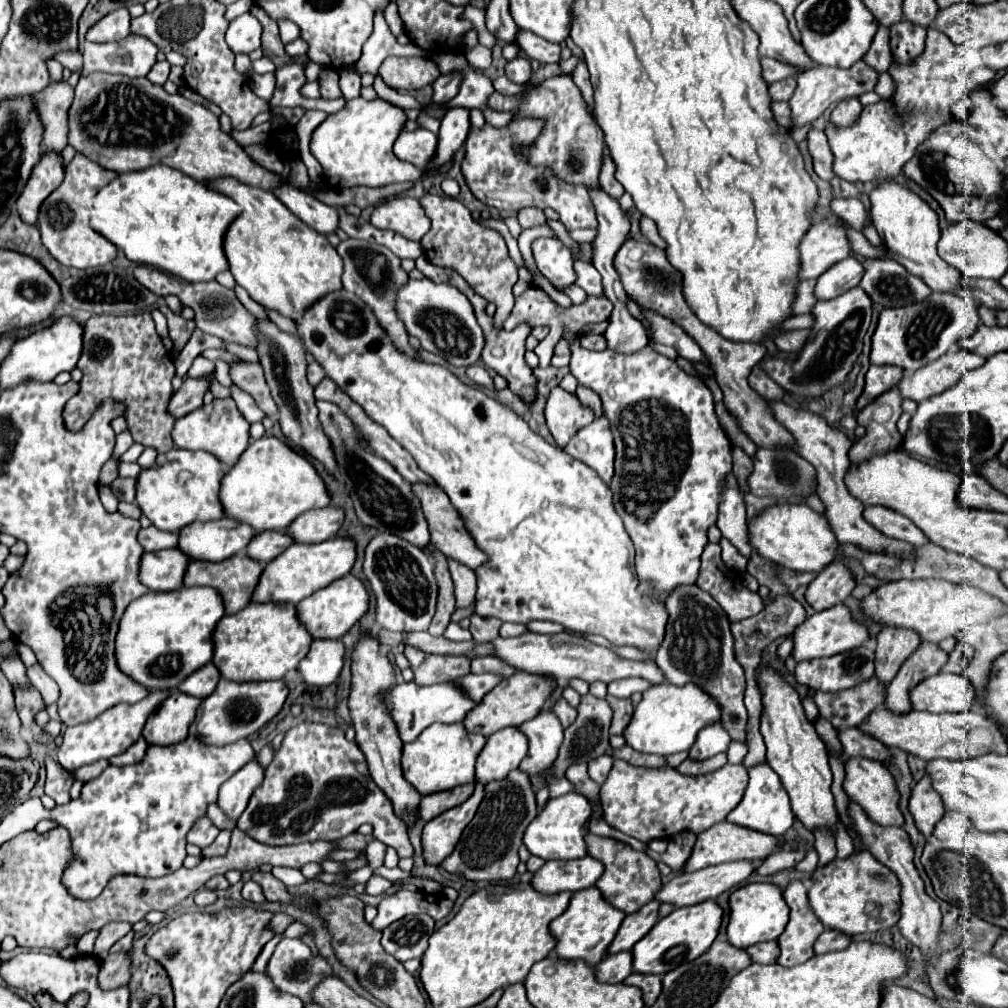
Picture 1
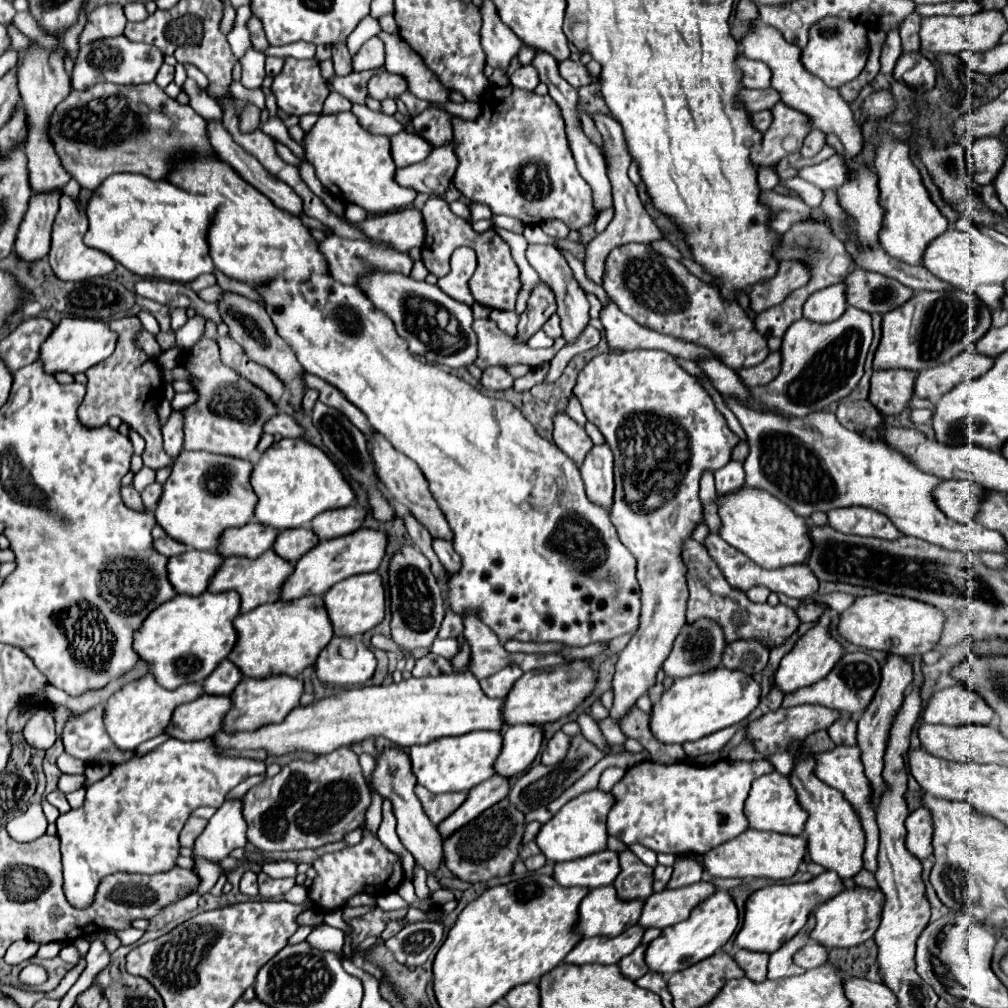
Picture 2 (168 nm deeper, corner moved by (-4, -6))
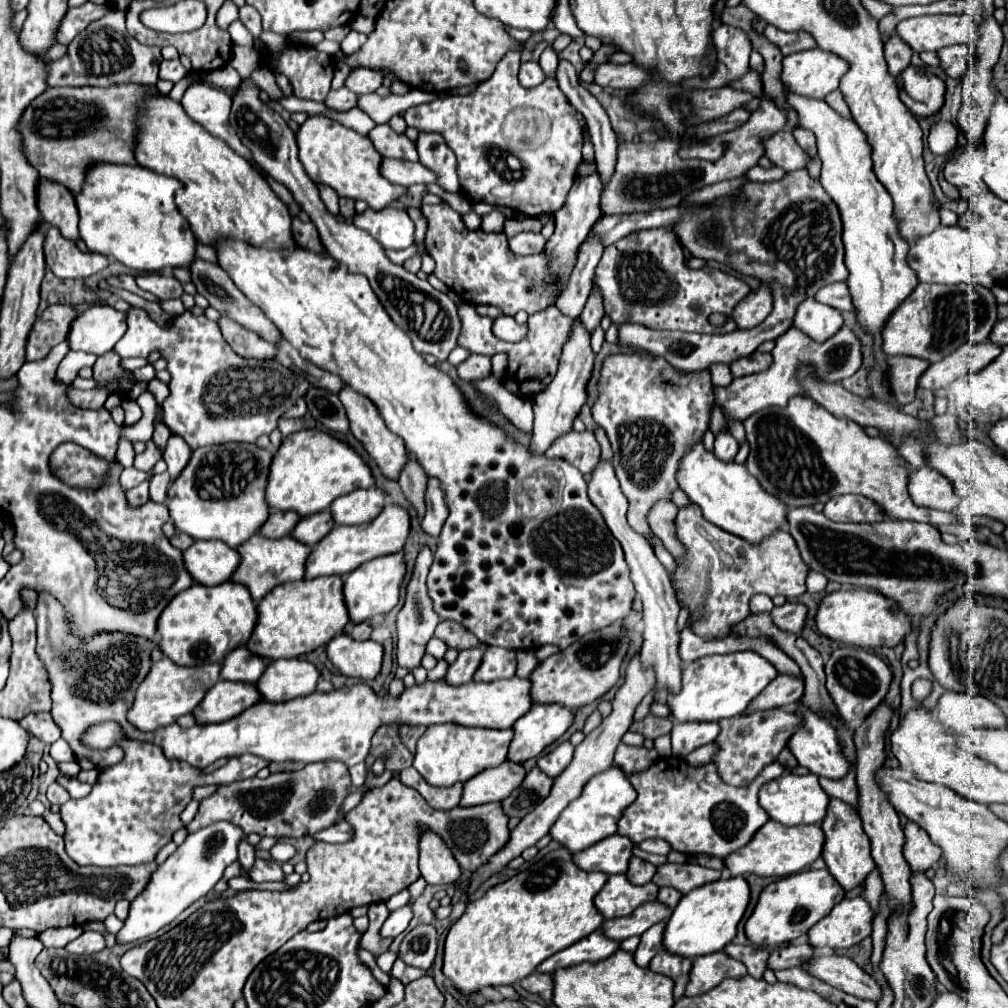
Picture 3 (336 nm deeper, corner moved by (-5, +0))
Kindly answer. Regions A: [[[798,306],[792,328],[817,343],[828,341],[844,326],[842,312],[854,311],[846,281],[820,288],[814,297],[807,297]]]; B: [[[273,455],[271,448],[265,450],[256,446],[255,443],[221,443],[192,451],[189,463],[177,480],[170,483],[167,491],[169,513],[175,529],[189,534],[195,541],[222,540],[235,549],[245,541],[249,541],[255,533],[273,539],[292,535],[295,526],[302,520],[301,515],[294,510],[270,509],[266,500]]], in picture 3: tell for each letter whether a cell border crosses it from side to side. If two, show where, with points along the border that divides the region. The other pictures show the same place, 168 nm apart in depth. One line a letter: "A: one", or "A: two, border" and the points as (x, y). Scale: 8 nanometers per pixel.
A: two, border (814, 297), (818, 302), (830, 305), (841, 313)
B: two, border (271, 509), (265, 521), (258, 532)

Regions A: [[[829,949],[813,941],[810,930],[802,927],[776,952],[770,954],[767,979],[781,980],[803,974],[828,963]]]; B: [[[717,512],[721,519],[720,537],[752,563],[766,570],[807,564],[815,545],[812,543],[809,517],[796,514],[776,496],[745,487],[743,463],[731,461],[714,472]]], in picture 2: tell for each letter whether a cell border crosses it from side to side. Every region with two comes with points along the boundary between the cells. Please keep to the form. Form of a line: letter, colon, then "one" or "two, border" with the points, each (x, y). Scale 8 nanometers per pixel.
A: two, border (813, 941), (809, 941), (792, 959), (804, 971)
B: two, border (745, 487), (733, 493), (718, 496)

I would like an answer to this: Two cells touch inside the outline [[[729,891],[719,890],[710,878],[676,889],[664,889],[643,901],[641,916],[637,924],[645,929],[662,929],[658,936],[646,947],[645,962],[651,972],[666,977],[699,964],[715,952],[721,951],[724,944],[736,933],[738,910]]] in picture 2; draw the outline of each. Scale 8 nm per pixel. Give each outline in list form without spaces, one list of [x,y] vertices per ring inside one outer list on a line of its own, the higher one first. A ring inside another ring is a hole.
[[[710,878],[676,889],[664,889],[643,901],[641,916],[637,924],[645,929],[666,928],[689,918],[691,911],[713,896],[719,889]]]
[[[719,890],[704,900],[703,903],[698,904],[691,911],[687,920],[663,928],[662,934],[649,942],[645,950],[645,962],[649,971],[667,977],[699,964],[715,952],[721,951],[724,944],[736,933],[736,927],[738,927],[739,913],[734,903],[729,891]]]

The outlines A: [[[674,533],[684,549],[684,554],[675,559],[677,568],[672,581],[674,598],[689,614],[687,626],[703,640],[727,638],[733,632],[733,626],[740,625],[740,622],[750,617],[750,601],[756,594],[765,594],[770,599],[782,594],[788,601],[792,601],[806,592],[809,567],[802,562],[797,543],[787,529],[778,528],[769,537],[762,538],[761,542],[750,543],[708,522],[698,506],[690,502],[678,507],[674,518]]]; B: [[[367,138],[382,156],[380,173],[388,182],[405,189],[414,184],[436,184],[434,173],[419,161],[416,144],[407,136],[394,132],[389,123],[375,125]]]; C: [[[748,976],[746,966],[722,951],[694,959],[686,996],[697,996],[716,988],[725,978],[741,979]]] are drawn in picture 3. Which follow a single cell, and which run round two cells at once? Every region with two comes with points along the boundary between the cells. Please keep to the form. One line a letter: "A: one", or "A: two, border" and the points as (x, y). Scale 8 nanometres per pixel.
A: one
B: two, border (382, 157), (388, 156), (419, 161)
C: one

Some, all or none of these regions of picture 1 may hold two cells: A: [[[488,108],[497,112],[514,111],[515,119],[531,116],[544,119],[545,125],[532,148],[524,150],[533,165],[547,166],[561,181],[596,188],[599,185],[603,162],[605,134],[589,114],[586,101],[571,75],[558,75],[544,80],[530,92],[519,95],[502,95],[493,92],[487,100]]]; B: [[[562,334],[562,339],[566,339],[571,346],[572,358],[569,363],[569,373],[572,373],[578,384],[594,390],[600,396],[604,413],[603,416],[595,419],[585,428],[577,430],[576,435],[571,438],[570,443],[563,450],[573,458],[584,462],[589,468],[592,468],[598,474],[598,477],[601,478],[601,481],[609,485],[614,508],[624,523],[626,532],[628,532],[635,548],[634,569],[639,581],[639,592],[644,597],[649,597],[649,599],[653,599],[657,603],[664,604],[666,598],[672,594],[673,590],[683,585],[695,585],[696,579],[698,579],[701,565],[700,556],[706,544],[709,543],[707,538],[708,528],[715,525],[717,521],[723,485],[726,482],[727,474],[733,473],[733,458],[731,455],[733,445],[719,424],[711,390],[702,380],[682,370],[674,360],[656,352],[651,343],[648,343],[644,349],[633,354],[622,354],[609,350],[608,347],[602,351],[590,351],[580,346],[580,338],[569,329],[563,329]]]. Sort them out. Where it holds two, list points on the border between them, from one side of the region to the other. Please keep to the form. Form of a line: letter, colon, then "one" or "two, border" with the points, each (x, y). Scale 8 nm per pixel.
A: one
B: two, border (603, 414), (608, 422), (614, 447), (613, 474), (609, 484)

